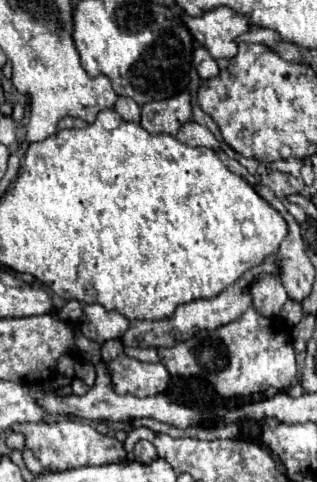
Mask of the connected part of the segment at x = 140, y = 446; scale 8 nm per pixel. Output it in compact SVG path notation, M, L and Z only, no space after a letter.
M140 440L136 442L134 446L134 458L140 460L140 464L148 464L148 460L154 460L158 454L156 454L156 448L152 442L148 440Z

